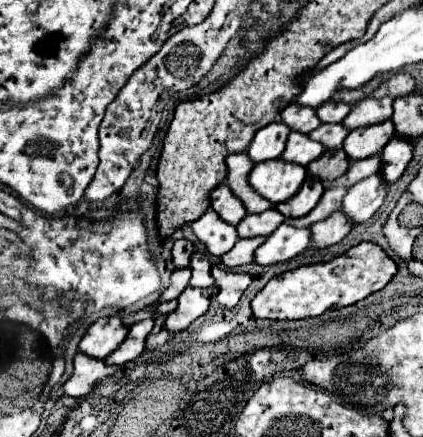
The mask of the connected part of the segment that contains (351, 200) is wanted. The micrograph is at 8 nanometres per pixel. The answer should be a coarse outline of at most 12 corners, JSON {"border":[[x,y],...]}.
{"border":[[372,175],[348,189],[342,213],[352,225],[368,221],[388,185]]}

